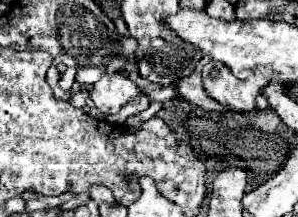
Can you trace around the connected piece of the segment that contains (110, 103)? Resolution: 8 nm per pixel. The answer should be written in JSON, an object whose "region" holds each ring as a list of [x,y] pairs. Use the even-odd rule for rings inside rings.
{"region":[[[121,72],[105,74],[95,84],[91,100],[103,114],[115,114],[123,104],[139,96],[139,88]]]}

